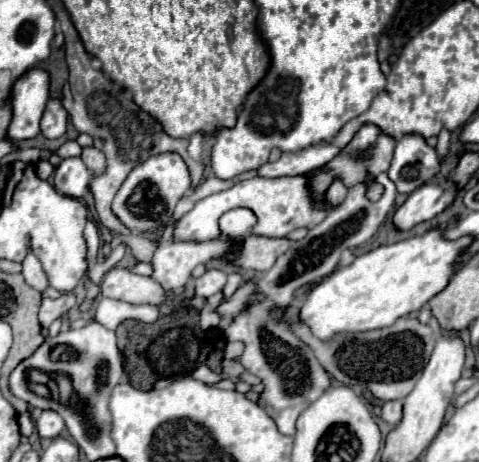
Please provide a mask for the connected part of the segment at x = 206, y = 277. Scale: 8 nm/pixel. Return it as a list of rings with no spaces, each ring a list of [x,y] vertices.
[[[206,270],[200,278],[196,278],[194,288],[196,288],[196,296],[204,296],[210,298],[212,294],[220,292],[226,284],[226,274],[222,270]]]

